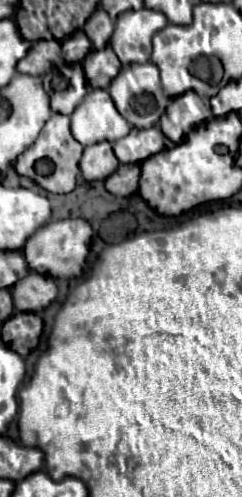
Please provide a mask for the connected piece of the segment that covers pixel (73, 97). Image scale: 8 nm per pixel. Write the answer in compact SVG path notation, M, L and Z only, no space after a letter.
M60 64L58 70L60 70L60 74L64 74L68 78L68 86L64 90L52 92L50 108L52 108L52 112L72 114L74 108L82 102L82 98L88 92L84 70L80 64Z

